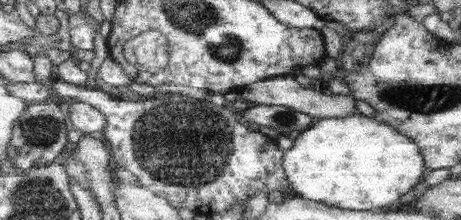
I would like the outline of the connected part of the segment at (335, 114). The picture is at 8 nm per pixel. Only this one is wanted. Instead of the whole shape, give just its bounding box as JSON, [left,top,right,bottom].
[236,75,358,120]

